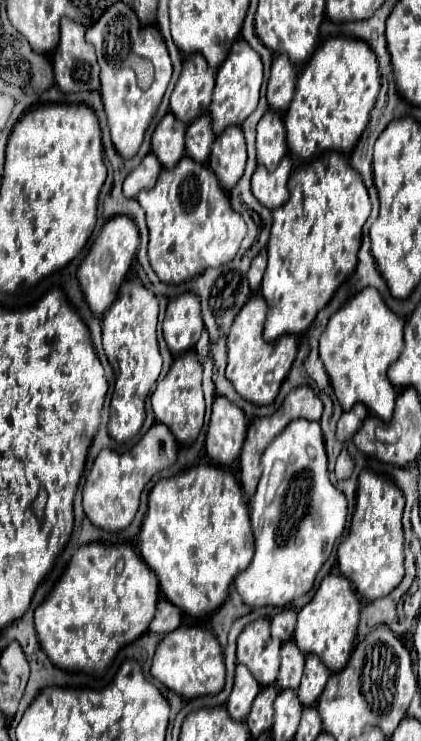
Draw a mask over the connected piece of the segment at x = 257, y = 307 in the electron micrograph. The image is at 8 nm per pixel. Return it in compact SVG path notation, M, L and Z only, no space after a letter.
M254 293L250 297L250 303L242 307L242 311L236 315L236 321L228 333L228 367L226 377L234 383L236 391L258 405L268 405L278 395L278 389L282 381L286 379L292 361L296 357L298 349L298 337L296 335L282 335L276 343L268 343L262 337L262 327L266 319L266 301L260 293Z

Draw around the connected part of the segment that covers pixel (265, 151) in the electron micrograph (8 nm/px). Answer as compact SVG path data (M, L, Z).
M266 111L256 127L256 153L258 163L268 171L274 171L280 159L286 155L286 129L280 111Z

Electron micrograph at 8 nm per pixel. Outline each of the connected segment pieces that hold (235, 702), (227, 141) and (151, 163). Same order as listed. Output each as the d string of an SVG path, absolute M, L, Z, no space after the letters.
M236 665L236 675L234 675L234 689L230 693L228 699L228 713L232 719L244 721L246 715L250 713L250 705L254 701L254 697L258 695L260 685L258 681L252 677L250 669L246 665Z
M228 127L222 135L216 137L210 167L216 173L222 189L230 191L244 173L246 165L246 141L240 127Z
M148 153L142 163L126 177L124 181L124 195L126 197L136 197L142 189L152 189L158 175L162 171L162 165L158 163L154 153Z

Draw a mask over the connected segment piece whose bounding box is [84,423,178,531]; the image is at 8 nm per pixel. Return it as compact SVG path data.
M154 423L148 429L148 433L128 453L102 449L94 461L94 467L84 487L84 511L88 519L100 529L108 529L108 531L126 529L138 511L140 493L144 491L146 483L158 471L170 467L176 461L176 451L178 451L178 443L174 435L170 435L168 427L162 423Z

